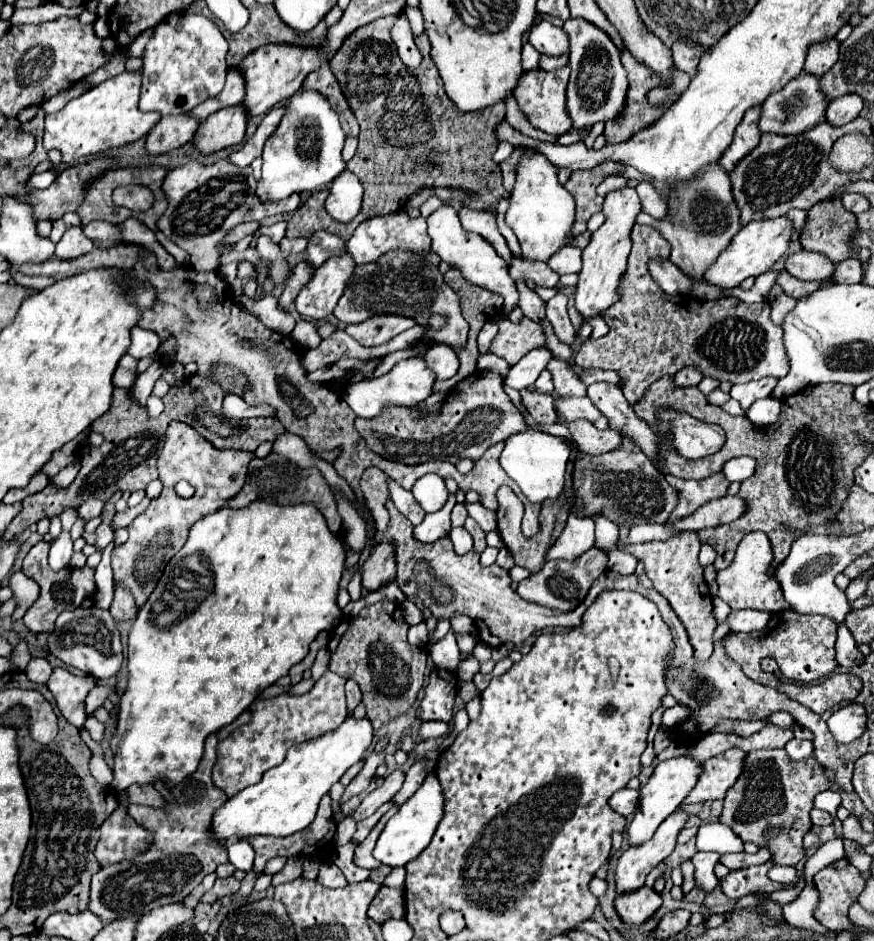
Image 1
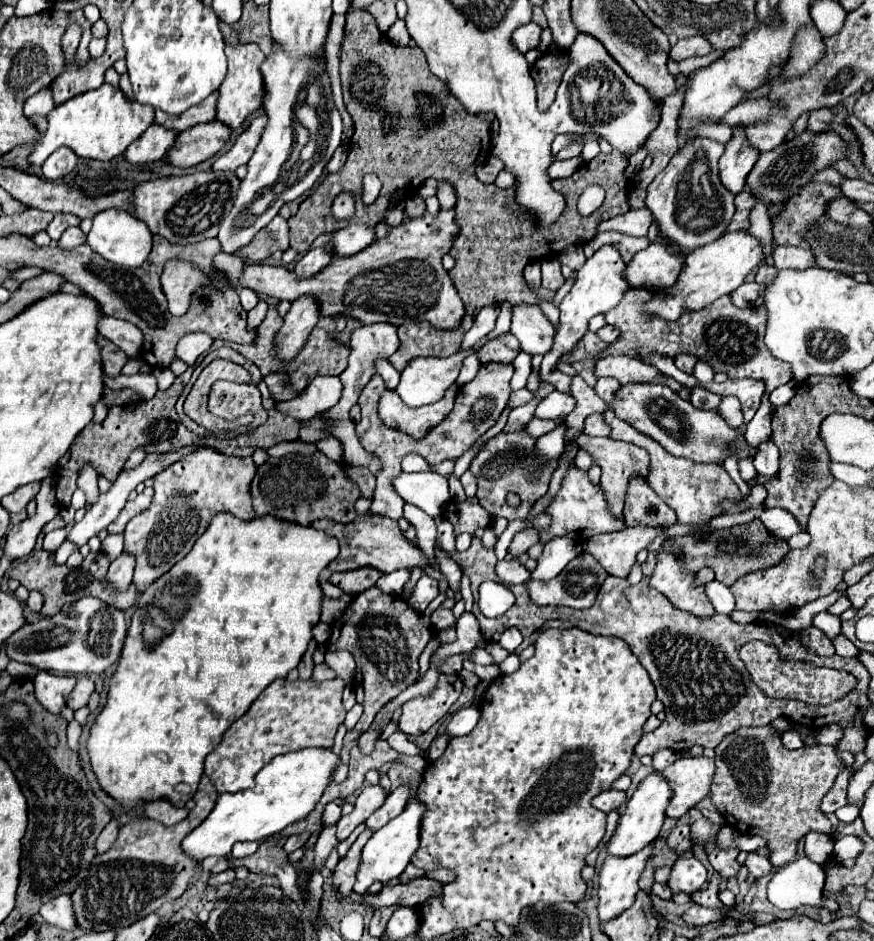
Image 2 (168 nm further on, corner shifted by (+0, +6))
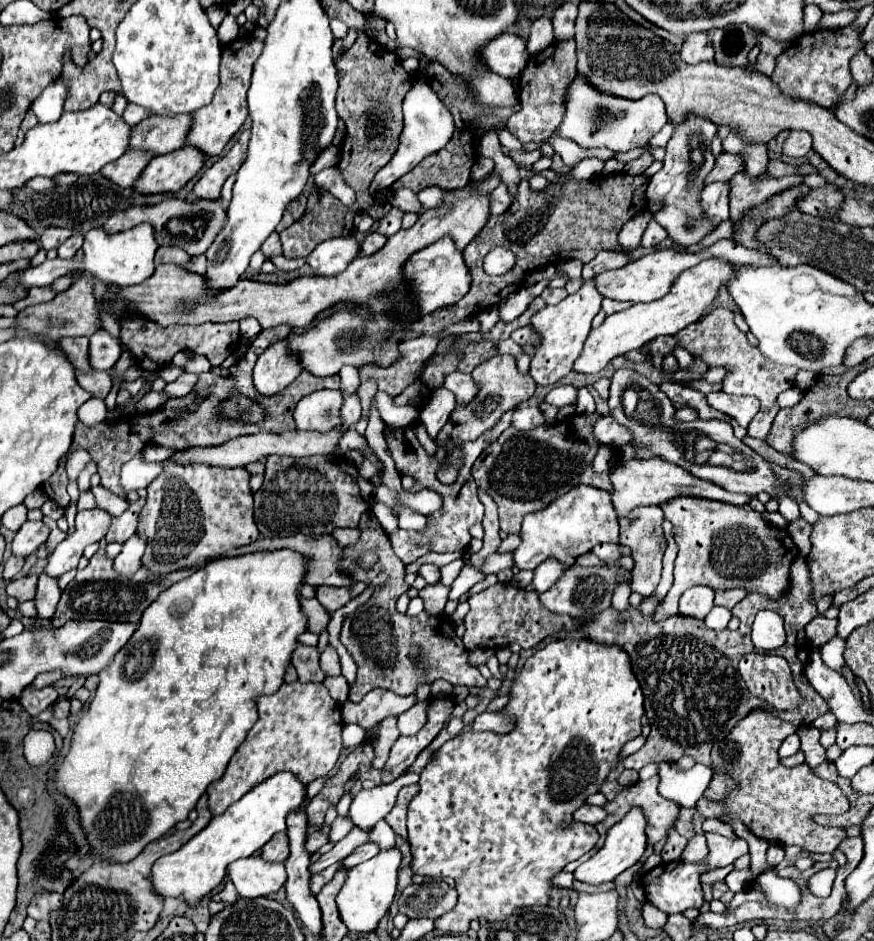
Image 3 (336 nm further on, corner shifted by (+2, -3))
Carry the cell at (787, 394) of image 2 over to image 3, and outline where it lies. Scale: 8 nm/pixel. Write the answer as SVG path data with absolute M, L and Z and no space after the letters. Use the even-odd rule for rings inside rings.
M793 386L793 388L785 390L785 392L781 392L777 400L779 400L779 406L785 408L785 406L795 406L801 398L803 398L803 390L797 388L797 386Z

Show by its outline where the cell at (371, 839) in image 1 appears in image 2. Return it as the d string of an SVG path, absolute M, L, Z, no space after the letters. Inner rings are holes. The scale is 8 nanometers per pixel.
M365 829L357 841L351 845L351 849L347 851L347 855L339 861L337 869L333 871L333 885L341 891L341 895L349 895L355 883L355 869L359 867L359 857L361 857L361 849L367 843L367 839L371 837L371 829Z

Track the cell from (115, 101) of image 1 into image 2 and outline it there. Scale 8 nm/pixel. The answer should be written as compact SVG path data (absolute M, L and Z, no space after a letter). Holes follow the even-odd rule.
M103 83L95 91L81 93L79 97L71 97L63 105L57 105L49 115L49 129L45 135L37 141L35 149L31 151L29 159L33 165L43 165L43 161L61 145L71 147L79 157L87 159L99 159L107 161L113 159L141 137L141 133L153 125L155 109L147 105L139 105L137 101L131 101L125 97L125 93L119 87L113 87L109 83Z

